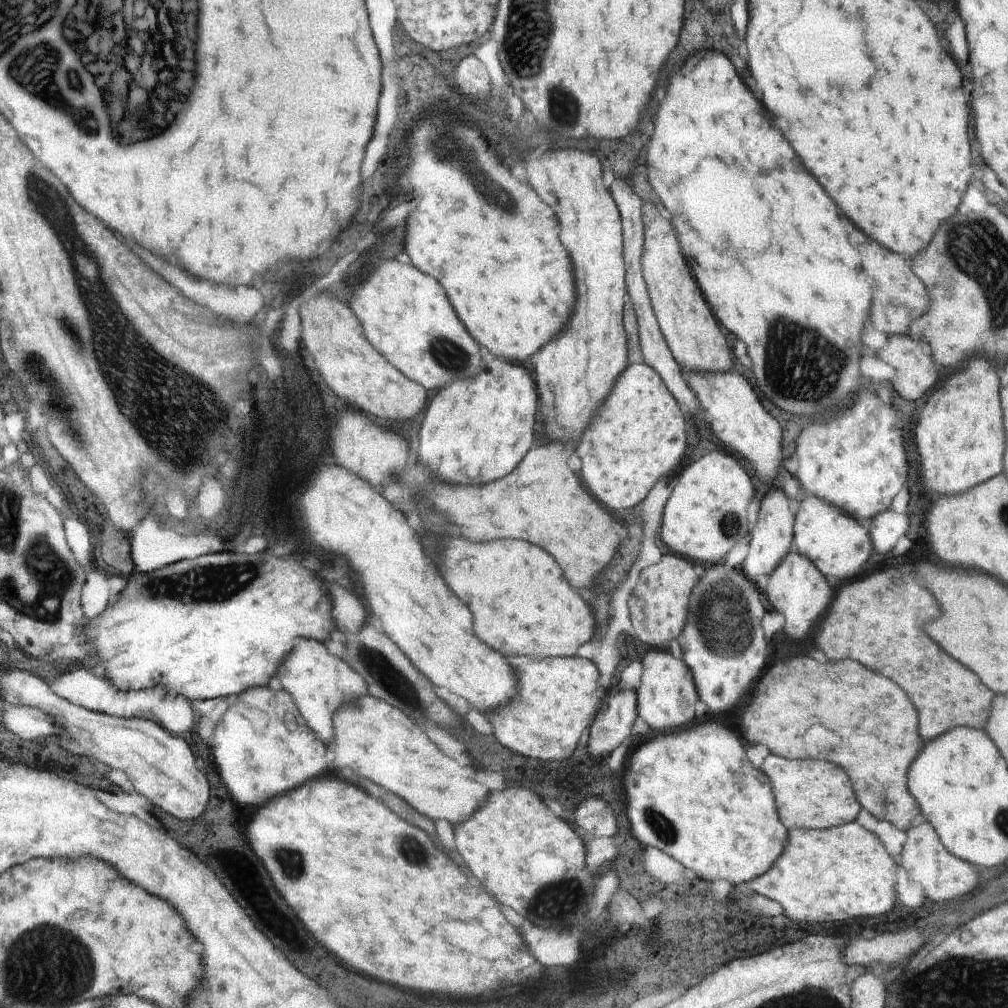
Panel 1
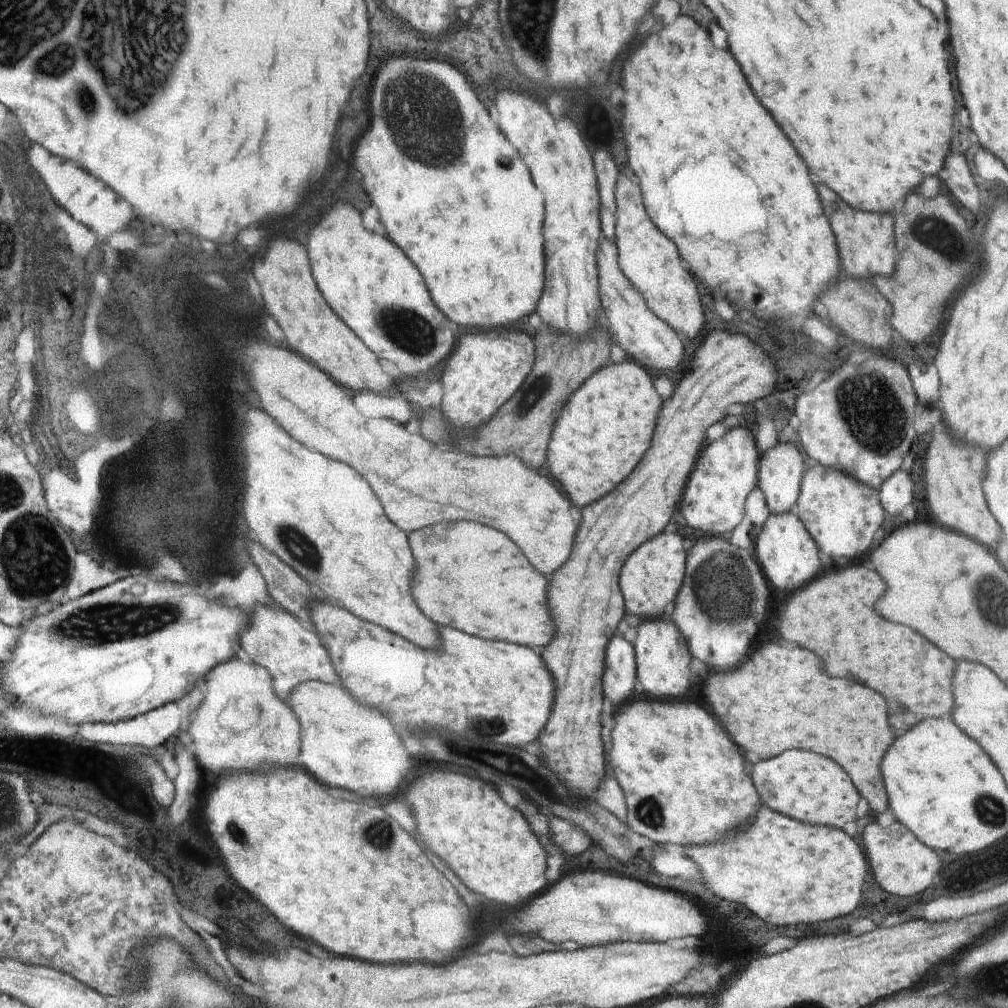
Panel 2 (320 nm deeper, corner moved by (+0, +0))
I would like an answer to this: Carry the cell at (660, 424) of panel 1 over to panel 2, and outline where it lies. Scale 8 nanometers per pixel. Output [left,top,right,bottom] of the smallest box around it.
[546,358,661,510]

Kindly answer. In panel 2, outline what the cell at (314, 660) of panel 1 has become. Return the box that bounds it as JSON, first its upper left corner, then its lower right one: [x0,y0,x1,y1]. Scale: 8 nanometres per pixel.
[239,605,339,703]

